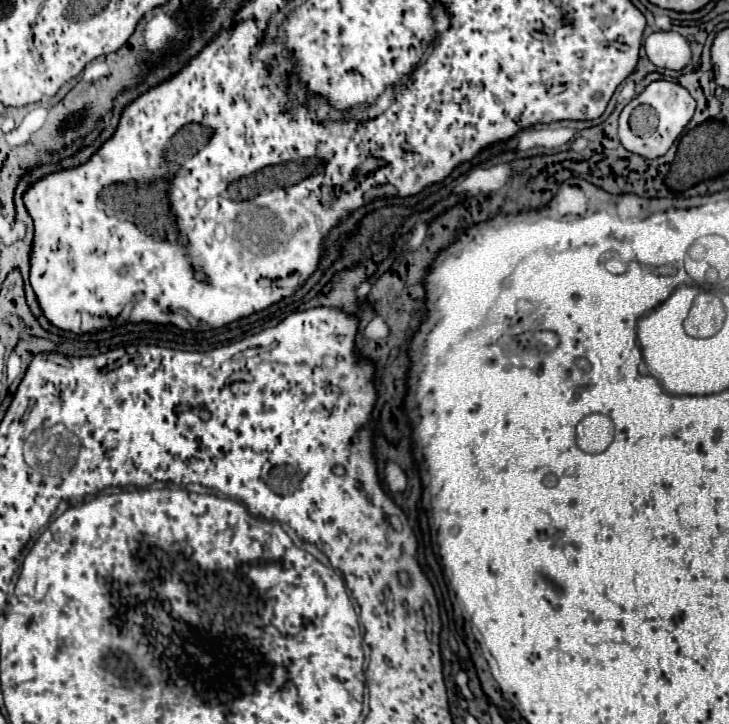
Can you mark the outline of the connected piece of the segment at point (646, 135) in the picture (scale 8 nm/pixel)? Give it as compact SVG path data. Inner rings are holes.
M654 80L620 112L618 138L626 150L644 158L658 158L666 154L666 150L680 138L680 134L684 134L694 110L696 102L684 86L668 80Z

